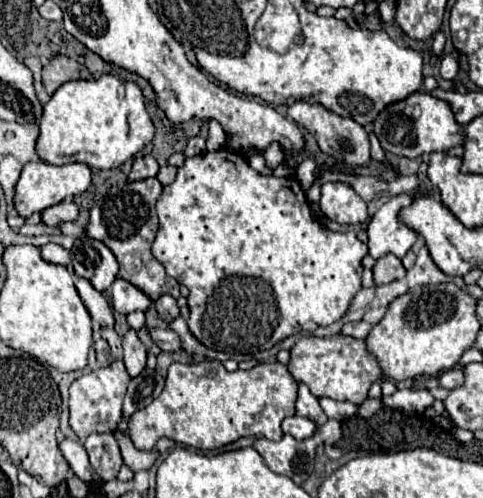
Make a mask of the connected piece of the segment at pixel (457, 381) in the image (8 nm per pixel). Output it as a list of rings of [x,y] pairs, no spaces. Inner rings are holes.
[[[451,368],[451,370],[445,370],[441,376],[439,376],[439,384],[447,390],[453,390],[455,386],[461,386],[463,384],[463,370],[461,368]]]

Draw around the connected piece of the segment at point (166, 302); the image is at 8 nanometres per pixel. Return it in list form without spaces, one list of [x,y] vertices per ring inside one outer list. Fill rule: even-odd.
[[[161,294],[157,300],[155,300],[155,308],[159,312],[159,316],[163,320],[171,320],[171,318],[177,318],[179,316],[179,306],[177,306],[177,300],[169,294]]]

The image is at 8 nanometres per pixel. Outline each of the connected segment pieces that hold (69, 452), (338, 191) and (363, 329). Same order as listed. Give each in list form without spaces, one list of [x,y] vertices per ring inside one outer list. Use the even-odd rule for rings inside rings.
[[[65,438],[61,444],[59,444],[65,460],[69,462],[71,470],[75,472],[75,476],[79,476],[83,482],[91,482],[91,474],[93,474],[93,468],[89,464],[89,456],[87,456],[87,450],[81,442],[75,442],[75,440],[69,440]]]
[[[325,182],[321,186],[321,200],[319,200],[321,212],[329,218],[329,220],[337,220],[339,224],[363,224],[367,220],[367,212],[365,212],[365,200],[355,192],[355,188],[347,182]]]
[[[347,322],[345,326],[343,326],[343,334],[347,334],[347,336],[353,336],[353,338],[367,338],[369,336],[369,332],[373,330],[373,324],[369,324],[369,322]]]

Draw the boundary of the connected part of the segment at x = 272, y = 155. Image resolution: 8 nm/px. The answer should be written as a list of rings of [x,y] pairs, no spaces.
[[[273,142],[273,144],[263,152],[263,156],[265,156],[265,160],[267,160],[267,164],[269,164],[271,168],[275,168],[277,164],[281,164],[281,162],[285,160],[285,156],[283,156],[283,148],[281,148],[279,142]]]

